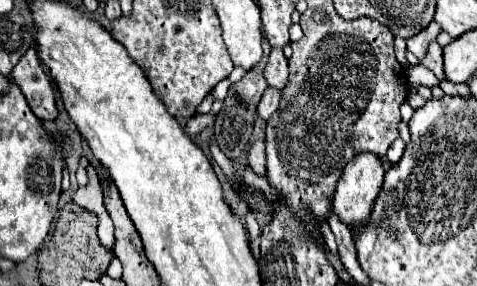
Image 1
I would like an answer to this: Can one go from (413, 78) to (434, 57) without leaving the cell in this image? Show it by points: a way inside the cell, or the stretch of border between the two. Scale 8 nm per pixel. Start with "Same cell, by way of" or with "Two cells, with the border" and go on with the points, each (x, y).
Two cells, with the border (421, 63), (424, 66), (426, 66), (426, 68), (432, 70), (432, 72), (434, 72), (434, 74), (441, 81)

